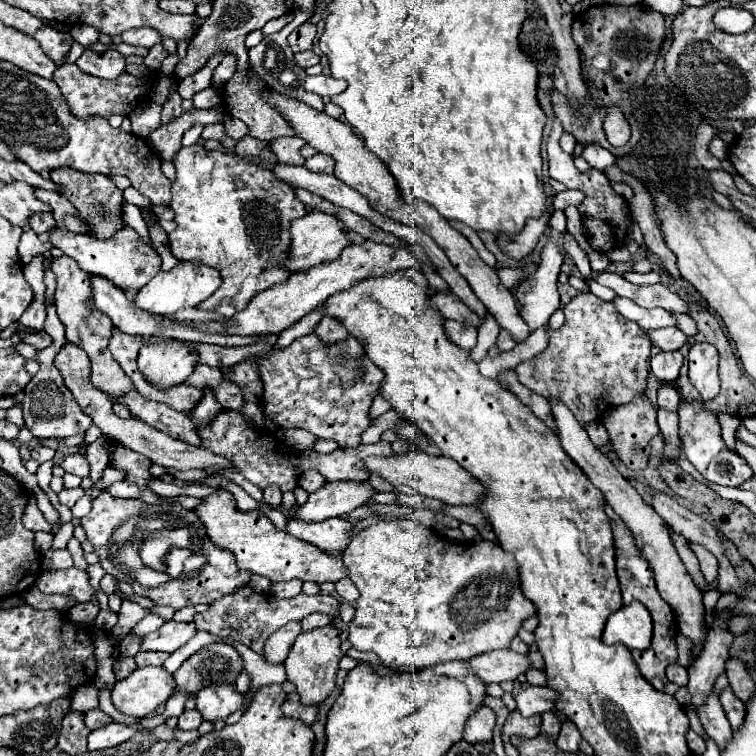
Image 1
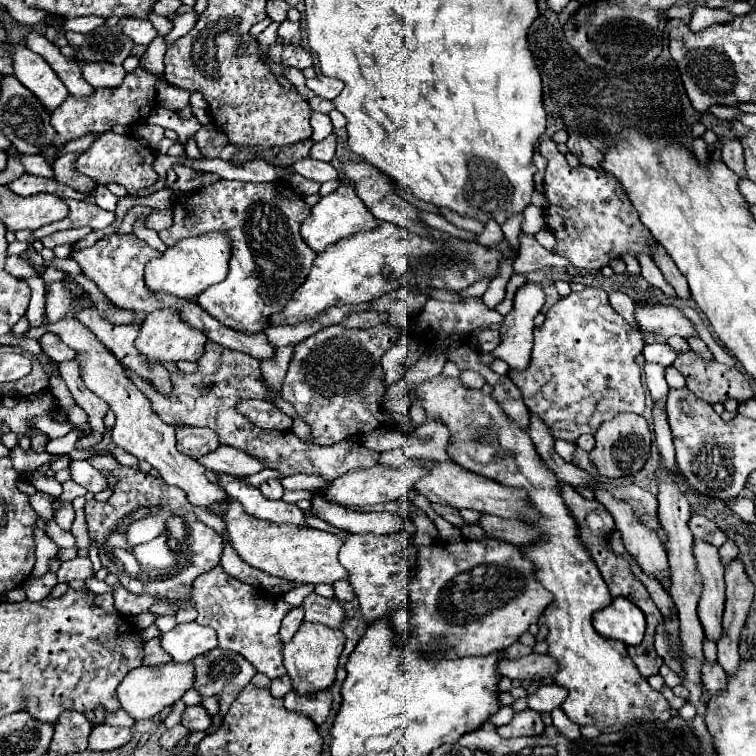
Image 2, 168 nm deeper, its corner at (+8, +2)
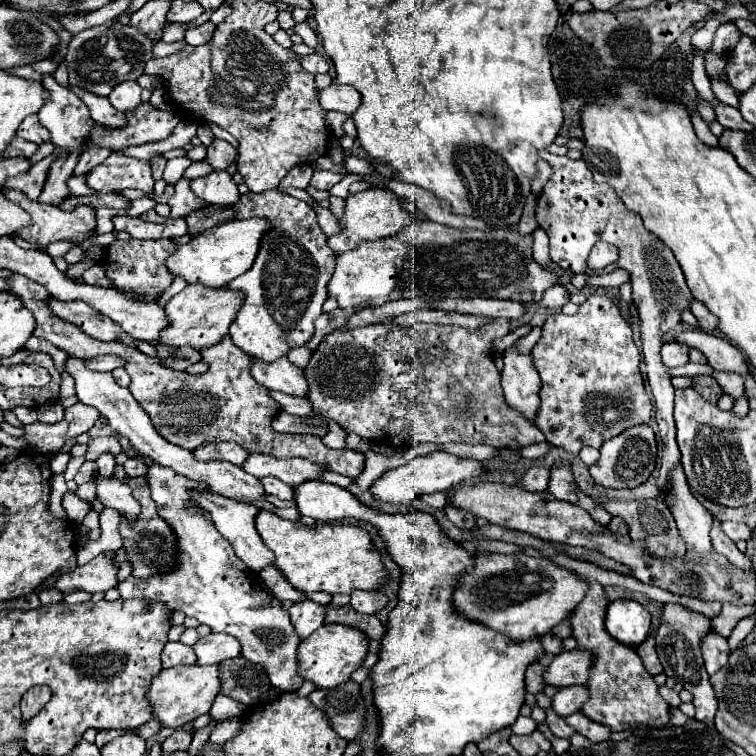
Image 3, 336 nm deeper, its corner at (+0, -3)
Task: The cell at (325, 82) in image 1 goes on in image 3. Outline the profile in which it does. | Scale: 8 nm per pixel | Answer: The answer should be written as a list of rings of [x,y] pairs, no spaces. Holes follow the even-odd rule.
[[[332,82],[328,88],[320,90],[320,106],[324,110],[336,110],[352,116],[360,106],[360,94],[352,86]]]

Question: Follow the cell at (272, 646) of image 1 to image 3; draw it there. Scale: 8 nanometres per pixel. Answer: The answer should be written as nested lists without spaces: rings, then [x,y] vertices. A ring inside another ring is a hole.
[[[304,596],[300,602],[294,602],[288,610],[290,620],[300,634],[300,638],[308,638],[314,630],[318,630],[324,624],[326,618],[326,606],[320,606],[312,602],[308,596]]]

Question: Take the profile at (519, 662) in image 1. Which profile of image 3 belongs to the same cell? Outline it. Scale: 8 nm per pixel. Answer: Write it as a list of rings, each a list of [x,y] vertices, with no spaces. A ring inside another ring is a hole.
[[[590,650],[562,652],[546,668],[544,680],[552,686],[558,686],[558,688],[572,686],[572,684],[588,684],[590,668],[592,668]]]

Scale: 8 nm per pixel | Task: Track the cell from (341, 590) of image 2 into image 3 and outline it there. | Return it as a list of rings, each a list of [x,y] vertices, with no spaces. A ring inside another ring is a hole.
[[[360,590],[352,592],[350,606],[358,614],[376,614],[382,608],[386,608],[386,604],[388,604],[388,596],[384,592],[360,592]]]

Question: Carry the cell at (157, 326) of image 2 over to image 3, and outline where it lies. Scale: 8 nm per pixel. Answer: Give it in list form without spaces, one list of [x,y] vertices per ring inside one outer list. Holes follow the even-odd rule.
[[[188,284],[180,294],[176,294],[168,304],[166,304],[166,316],[170,320],[170,326],[164,330],[160,336],[160,342],[172,344],[172,346],[194,346],[198,350],[214,346],[228,334],[228,328],[232,320],[236,318],[240,306],[244,302],[244,294],[232,290],[230,286],[220,286],[220,288],[208,288],[208,286],[198,286],[198,284]]]

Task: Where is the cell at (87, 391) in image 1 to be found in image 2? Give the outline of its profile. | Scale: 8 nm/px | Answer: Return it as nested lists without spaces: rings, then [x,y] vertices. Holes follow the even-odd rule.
[[[220,445],[216,451],[200,457],[198,463],[216,473],[228,473],[228,475],[236,475],[236,477],[258,473],[264,469],[264,461],[256,461],[256,457],[248,457],[248,453],[234,449],[234,447],[224,447],[224,445]]]

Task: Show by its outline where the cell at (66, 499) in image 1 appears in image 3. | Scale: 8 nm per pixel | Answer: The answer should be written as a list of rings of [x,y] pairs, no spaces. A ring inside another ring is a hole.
[[[90,480],[90,482],[82,484],[82,486],[78,486],[76,494],[78,494],[82,500],[86,500],[86,502],[92,502],[92,500],[96,498],[96,482],[94,482],[94,480]]]

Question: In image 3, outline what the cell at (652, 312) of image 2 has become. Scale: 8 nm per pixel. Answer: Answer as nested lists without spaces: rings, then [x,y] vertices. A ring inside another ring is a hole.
[[[682,330],[678,332],[678,340],[692,348],[698,348],[708,358],[708,364],[714,370],[736,372],[740,376],[752,376],[744,360],[744,354],[736,346],[726,342],[724,338],[718,338],[704,330]]]

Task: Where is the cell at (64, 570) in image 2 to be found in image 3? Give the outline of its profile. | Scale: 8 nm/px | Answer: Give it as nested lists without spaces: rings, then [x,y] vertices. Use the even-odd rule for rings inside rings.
[[[106,554],[96,556],[92,562],[78,566],[74,572],[62,574],[52,588],[56,588],[62,594],[84,590],[88,594],[106,592],[118,584],[118,564],[112,558],[106,558]]]

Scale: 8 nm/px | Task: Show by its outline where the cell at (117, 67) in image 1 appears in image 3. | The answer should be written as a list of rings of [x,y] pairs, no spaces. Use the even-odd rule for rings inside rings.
[[[124,82],[124,86],[116,86],[116,90],[112,90],[108,100],[118,112],[132,112],[142,104],[142,88],[138,82]]]

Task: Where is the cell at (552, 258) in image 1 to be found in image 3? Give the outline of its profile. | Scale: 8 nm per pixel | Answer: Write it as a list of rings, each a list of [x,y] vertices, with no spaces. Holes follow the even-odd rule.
[[[506,350],[504,370],[502,370],[502,390],[508,406],[524,414],[530,422],[536,420],[536,412],[540,408],[540,398],[538,398],[540,376],[532,366],[530,356]]]

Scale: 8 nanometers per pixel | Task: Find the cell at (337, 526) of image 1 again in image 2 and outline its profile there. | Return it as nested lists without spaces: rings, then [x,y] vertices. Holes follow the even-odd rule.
[[[220,475],[220,481],[228,497],[238,499],[246,513],[276,525],[306,525],[306,517],[302,517],[302,511],[294,503],[286,503],[282,499],[266,499],[256,487],[250,487],[232,475]]]

